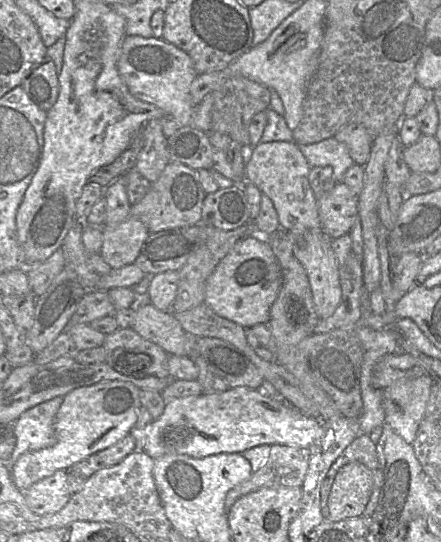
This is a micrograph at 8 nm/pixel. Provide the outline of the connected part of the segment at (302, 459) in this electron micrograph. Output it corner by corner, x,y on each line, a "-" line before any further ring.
285,445
271,446
267,462
226,496
229,508
239,497
261,488
301,487
309,466
310,449

